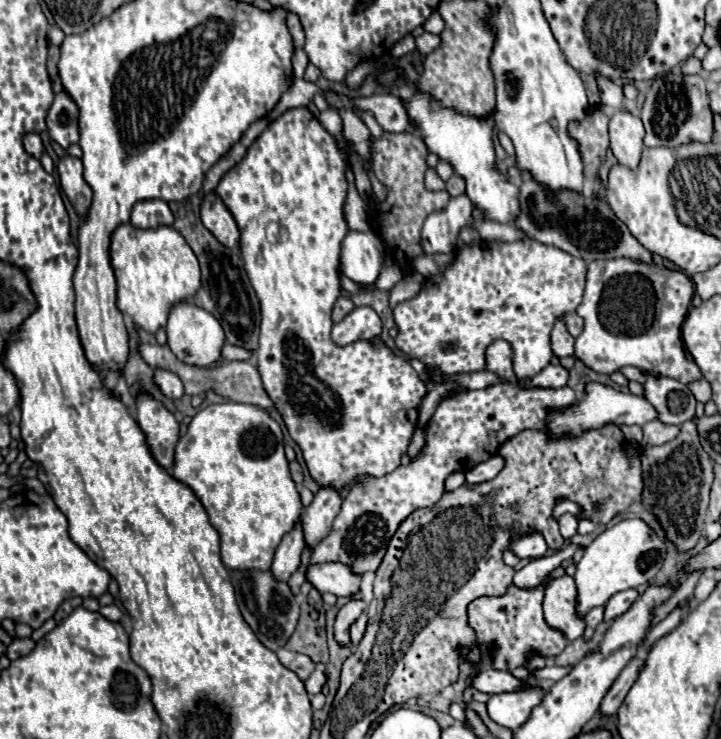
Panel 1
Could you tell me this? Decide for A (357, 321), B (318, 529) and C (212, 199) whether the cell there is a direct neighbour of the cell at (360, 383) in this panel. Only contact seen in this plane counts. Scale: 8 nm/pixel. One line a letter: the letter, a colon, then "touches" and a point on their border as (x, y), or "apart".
A: touches (350, 342)
B: touches (330, 486)
C: touches (231, 214)

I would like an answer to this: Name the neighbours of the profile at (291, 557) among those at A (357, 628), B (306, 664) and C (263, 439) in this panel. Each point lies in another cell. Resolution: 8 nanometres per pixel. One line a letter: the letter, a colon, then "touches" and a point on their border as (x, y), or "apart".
A: apart
B: apart
C: touches (280, 542)

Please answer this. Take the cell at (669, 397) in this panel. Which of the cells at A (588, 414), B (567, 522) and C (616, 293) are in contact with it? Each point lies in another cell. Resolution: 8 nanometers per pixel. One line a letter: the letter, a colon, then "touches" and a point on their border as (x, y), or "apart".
A: touches (652, 405)
B: apart
C: touches (668, 377)

